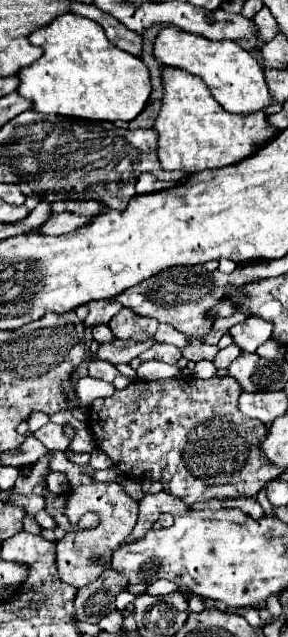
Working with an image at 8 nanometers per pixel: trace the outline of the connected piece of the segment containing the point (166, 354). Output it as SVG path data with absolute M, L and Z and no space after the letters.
M155 343L151 349L147 349L145 353L139 355L141 361L163 361L163 363L171 363L175 365L181 359L181 351L175 345L165 345L165 343Z

